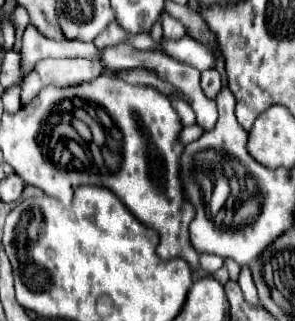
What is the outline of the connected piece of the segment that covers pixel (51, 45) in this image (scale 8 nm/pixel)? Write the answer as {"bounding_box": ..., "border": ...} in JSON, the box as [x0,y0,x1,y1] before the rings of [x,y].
{"bounding_box":[21,26,97,70],"border":[[[27,26],[23,34],[23,48],[21,48],[21,60],[25,70],[33,70],[35,64],[43,58],[95,58],[97,48],[93,44],[85,42],[53,42],[45,38],[35,26]]]}

